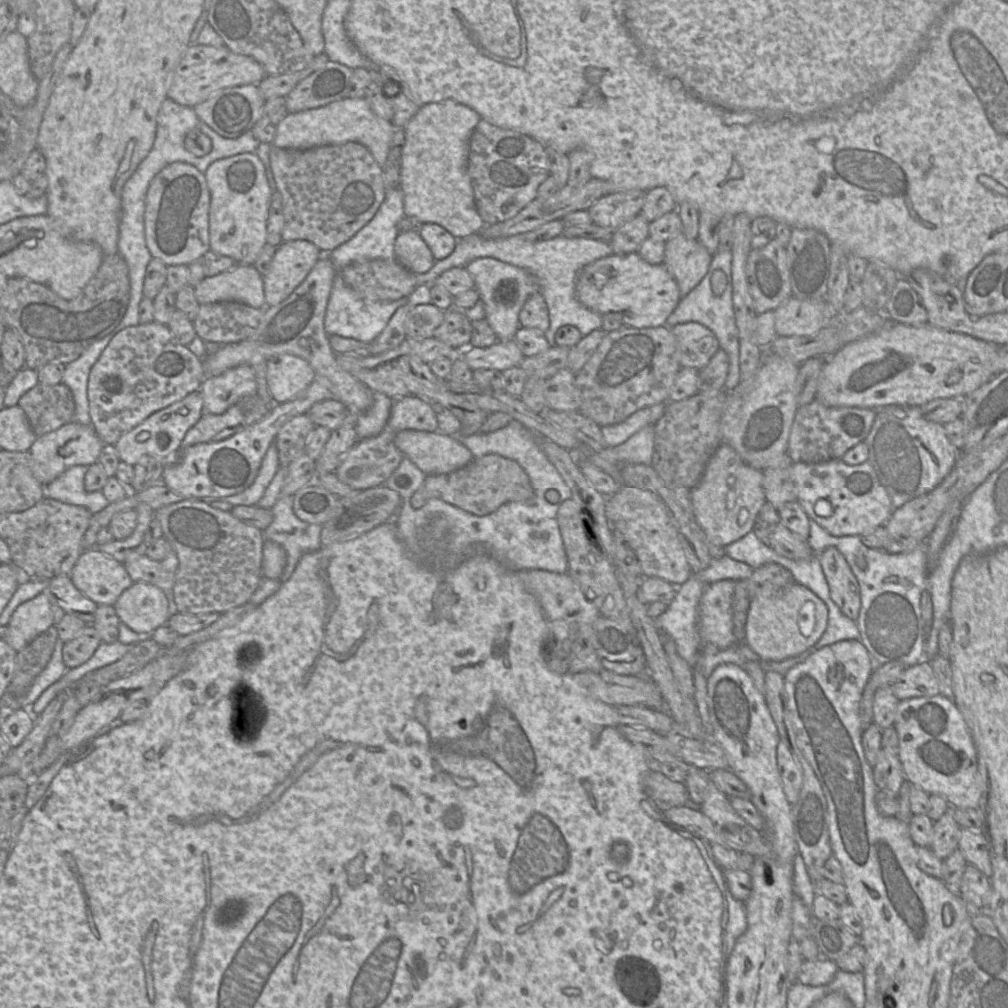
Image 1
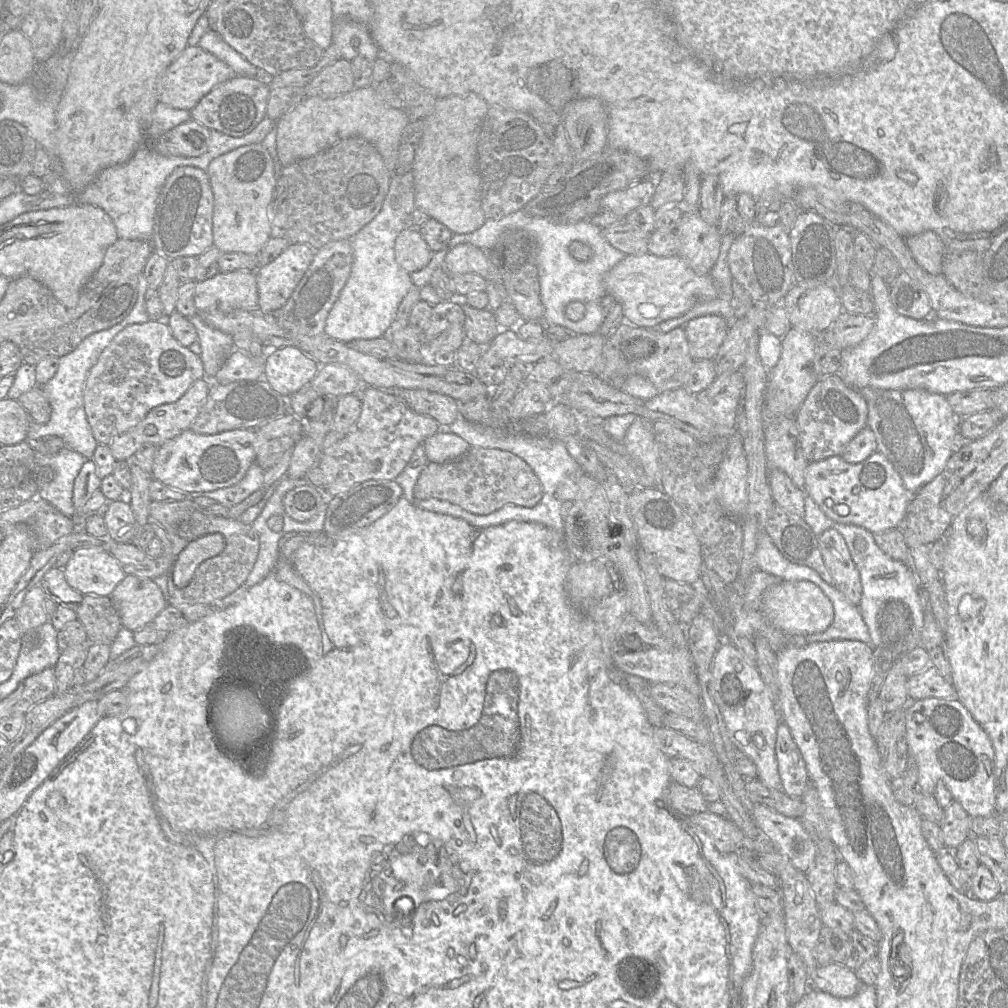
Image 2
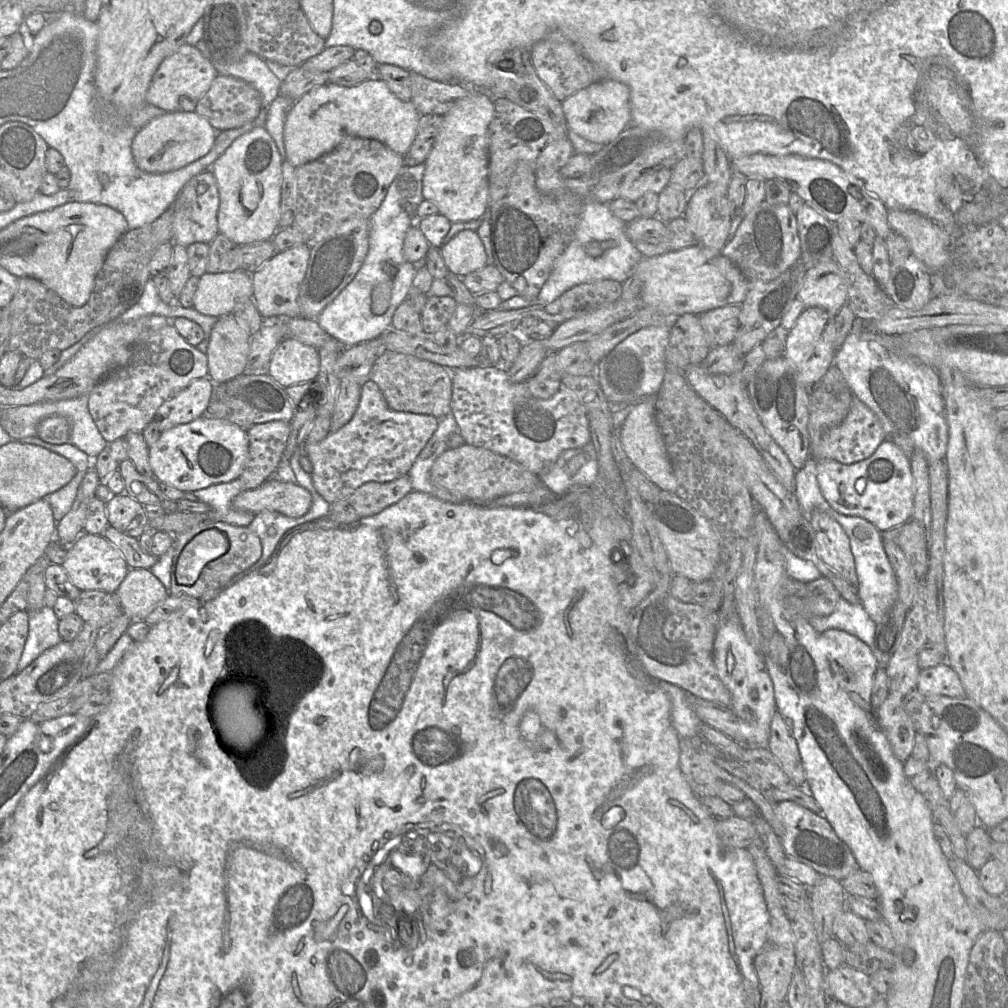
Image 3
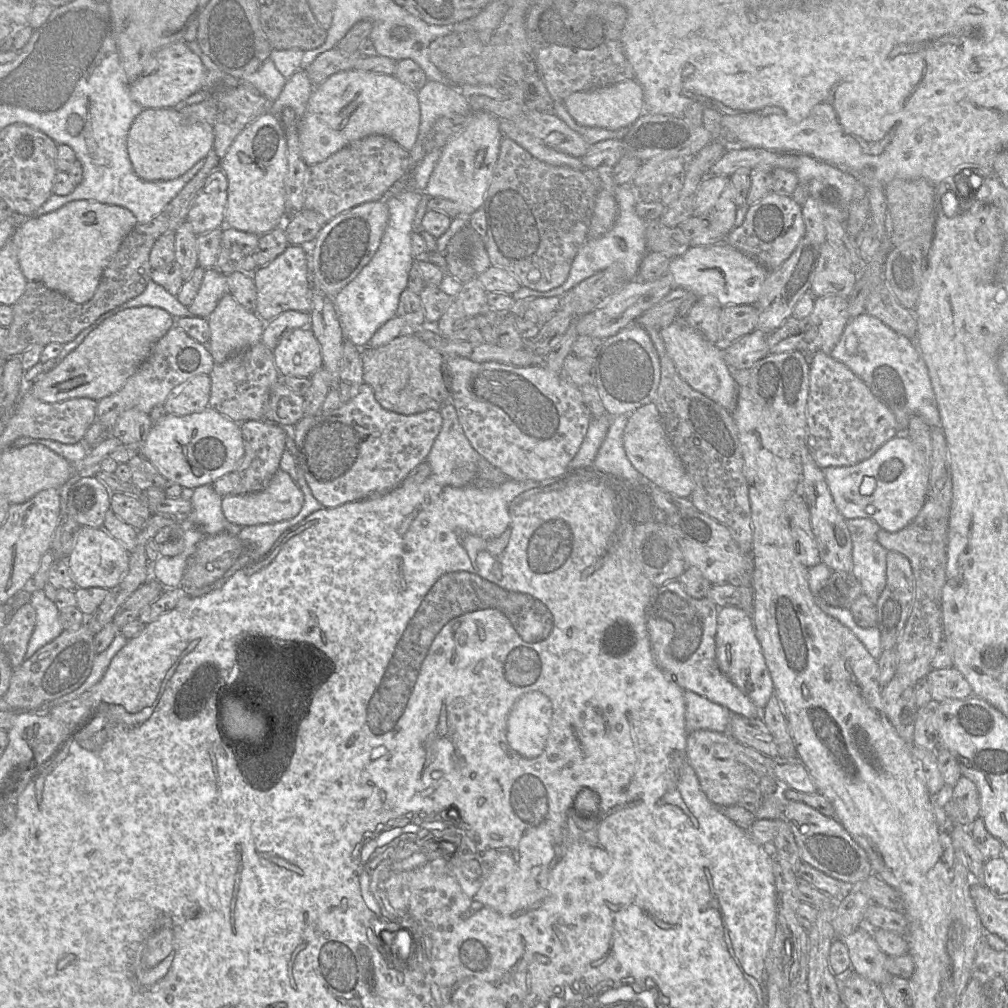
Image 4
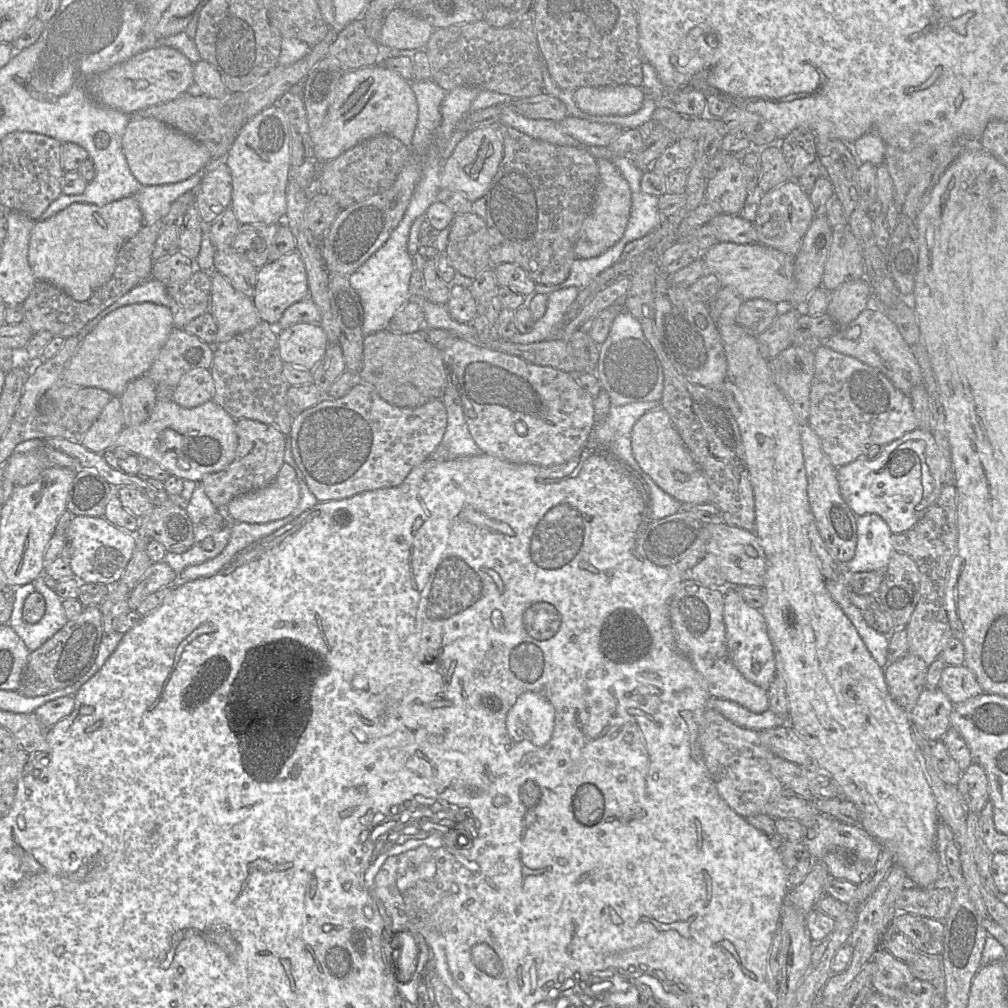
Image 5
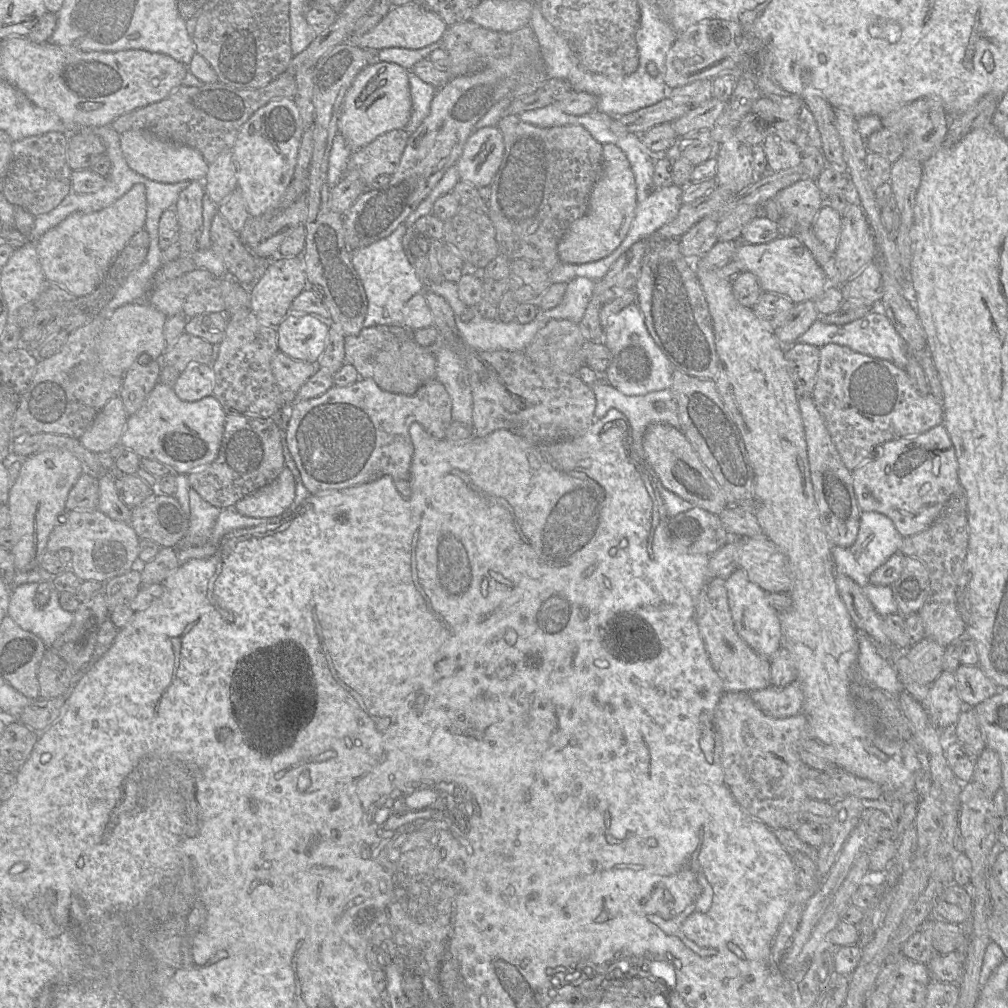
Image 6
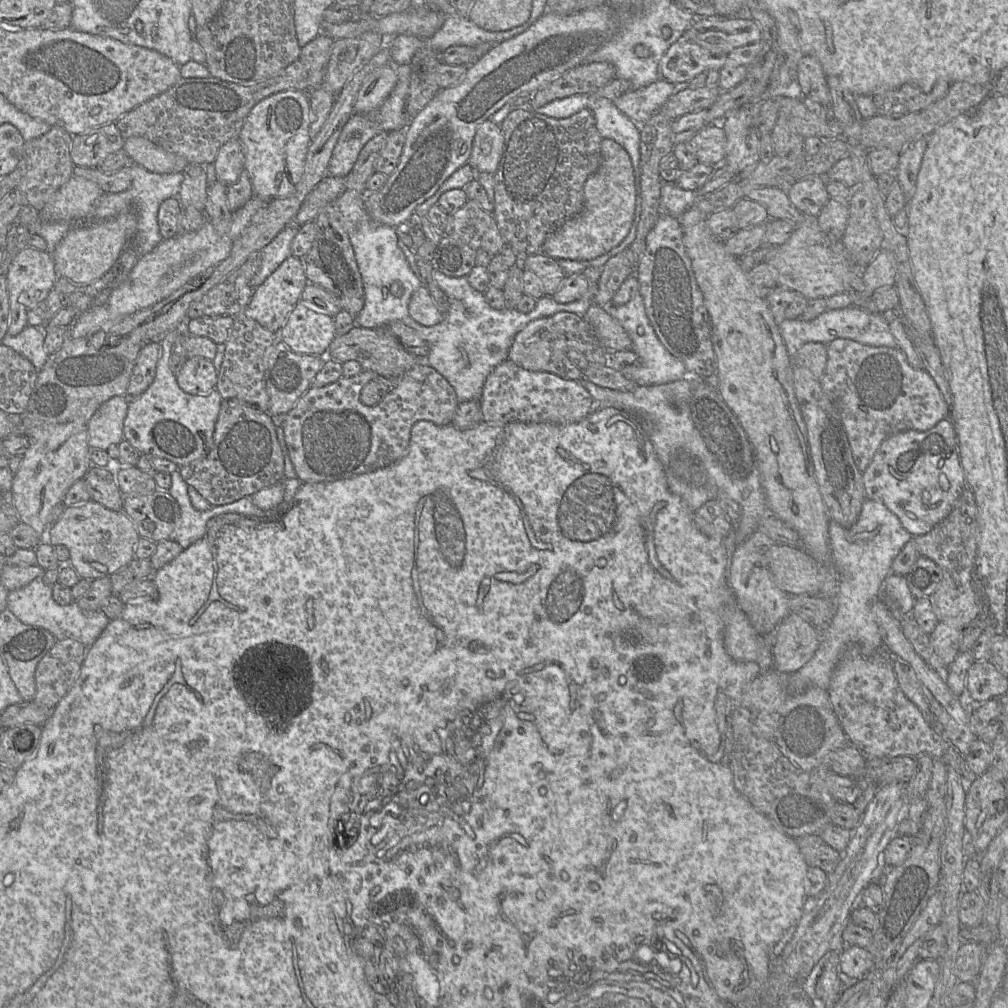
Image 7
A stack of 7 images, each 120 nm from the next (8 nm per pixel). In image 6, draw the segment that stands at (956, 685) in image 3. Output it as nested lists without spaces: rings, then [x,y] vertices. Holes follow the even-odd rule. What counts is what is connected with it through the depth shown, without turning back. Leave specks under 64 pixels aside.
[[[960,665],[955,671],[954,675],[956,678],[956,685],[957,685],[957,691],[960,699],[962,702],[965,702],[971,706],[975,706],[984,700],[994,696],[1000,689],[1006,689],[1006,688],[1000,688],[996,683],[994,683],[989,677],[985,675],[985,673],[982,671],[982,669],[979,666],[967,666],[967,665]]]

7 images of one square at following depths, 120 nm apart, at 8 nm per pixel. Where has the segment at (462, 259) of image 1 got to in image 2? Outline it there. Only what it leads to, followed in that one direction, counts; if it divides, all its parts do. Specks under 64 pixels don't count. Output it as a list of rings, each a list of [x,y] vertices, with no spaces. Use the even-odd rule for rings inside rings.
[[[524,210],[504,216],[500,219],[487,219],[477,230],[466,234],[453,234],[448,246],[438,252],[433,252],[429,264],[423,269],[410,274],[414,286],[421,288],[430,283],[433,272],[444,267],[447,252],[461,243],[470,243],[485,252],[491,251],[499,239],[501,233],[508,228],[520,228],[531,234],[538,246],[537,266],[540,282],[540,298],[544,308],[542,319],[543,326],[561,326],[568,329],[573,335],[591,335],[597,333],[605,320],[606,314],[601,306],[601,301],[607,294],[604,279],[607,273],[626,254],[613,247],[604,237],[602,229],[591,224],[588,220],[576,223],[562,223],[558,217],[533,217]],[[573,241],[581,241],[588,244],[594,251],[594,256],[589,261],[575,259],[569,251],[569,245]],[[572,301],[580,301],[585,306],[584,317],[573,322],[565,316],[565,307]]]

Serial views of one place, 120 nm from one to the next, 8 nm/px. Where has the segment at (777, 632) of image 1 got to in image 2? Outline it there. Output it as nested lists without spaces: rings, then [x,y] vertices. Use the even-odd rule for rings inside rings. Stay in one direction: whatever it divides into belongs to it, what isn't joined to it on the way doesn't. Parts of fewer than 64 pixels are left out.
[[[780,581],[771,586],[764,596],[762,612],[775,629],[783,631],[788,636],[823,632],[834,618],[831,601],[810,581]]]

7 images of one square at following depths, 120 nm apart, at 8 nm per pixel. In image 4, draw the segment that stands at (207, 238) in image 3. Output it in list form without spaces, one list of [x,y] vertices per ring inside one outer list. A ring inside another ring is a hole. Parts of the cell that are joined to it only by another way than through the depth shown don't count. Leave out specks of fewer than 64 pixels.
[[[217,168],[206,178],[186,217],[196,236],[224,227],[228,181]]]

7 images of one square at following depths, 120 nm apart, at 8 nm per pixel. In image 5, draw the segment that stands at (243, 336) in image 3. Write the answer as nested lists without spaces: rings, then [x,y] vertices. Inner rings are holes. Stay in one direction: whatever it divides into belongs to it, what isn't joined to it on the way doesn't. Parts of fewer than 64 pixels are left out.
[[[213,271],[211,279],[209,312],[217,324],[215,343],[224,342],[262,321],[252,298],[234,289],[219,272]]]

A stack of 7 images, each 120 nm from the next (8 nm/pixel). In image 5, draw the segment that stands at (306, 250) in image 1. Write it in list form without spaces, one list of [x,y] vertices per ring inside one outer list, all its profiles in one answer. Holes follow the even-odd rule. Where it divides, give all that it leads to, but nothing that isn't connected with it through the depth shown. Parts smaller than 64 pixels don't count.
[[[295,250],[280,259],[268,262],[258,270],[253,302],[261,319],[276,326],[284,311],[292,304],[309,297],[305,266]]]

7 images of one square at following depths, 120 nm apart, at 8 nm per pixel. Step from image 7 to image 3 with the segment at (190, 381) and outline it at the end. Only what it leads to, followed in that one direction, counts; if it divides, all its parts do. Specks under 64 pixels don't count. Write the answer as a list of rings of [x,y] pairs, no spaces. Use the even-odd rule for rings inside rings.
[[[208,376],[196,379],[166,400],[156,411],[153,421],[161,432],[190,423],[205,414],[211,394],[212,380]]]

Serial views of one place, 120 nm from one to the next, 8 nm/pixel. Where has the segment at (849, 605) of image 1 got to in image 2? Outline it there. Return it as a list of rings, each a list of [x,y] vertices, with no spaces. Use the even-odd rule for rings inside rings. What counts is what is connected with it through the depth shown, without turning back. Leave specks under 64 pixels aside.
[[[830,528],[821,533],[817,537],[817,541],[824,564],[833,578],[833,586],[841,592],[850,603],[858,606],[862,597],[860,575],[842,535],[834,528]]]

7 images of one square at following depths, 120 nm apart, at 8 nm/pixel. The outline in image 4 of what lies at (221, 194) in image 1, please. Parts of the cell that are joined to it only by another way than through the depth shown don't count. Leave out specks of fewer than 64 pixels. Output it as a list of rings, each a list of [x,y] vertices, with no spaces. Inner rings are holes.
[[[267,112],[236,136],[220,163],[227,181],[224,226],[262,236],[285,221],[284,185],[288,170],[287,143],[280,119]]]

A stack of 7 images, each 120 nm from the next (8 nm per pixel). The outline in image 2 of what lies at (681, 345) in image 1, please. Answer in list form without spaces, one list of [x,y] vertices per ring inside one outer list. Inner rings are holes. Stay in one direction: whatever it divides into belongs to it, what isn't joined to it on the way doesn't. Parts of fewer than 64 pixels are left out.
[[[705,315],[689,321],[685,326],[685,334],[689,353],[696,362],[712,360],[730,328],[730,323],[719,315]]]

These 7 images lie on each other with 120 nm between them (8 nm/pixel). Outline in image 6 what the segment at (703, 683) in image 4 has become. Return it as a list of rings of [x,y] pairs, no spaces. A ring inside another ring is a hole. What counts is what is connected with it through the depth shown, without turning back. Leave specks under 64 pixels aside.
[[[715,577],[703,585],[695,600],[694,617],[724,692],[753,692],[771,684],[770,659],[751,649],[735,629],[728,604],[726,580]]]

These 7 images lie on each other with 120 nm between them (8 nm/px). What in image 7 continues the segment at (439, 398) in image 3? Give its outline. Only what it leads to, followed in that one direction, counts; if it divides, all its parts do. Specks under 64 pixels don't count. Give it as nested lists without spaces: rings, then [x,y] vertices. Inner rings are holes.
[[[357,325],[346,334],[336,336],[328,349],[327,355],[343,364],[351,360],[357,361],[362,366],[363,371],[374,371],[386,378],[400,377],[412,367],[424,361],[406,351],[398,339],[385,327],[363,328]]]

